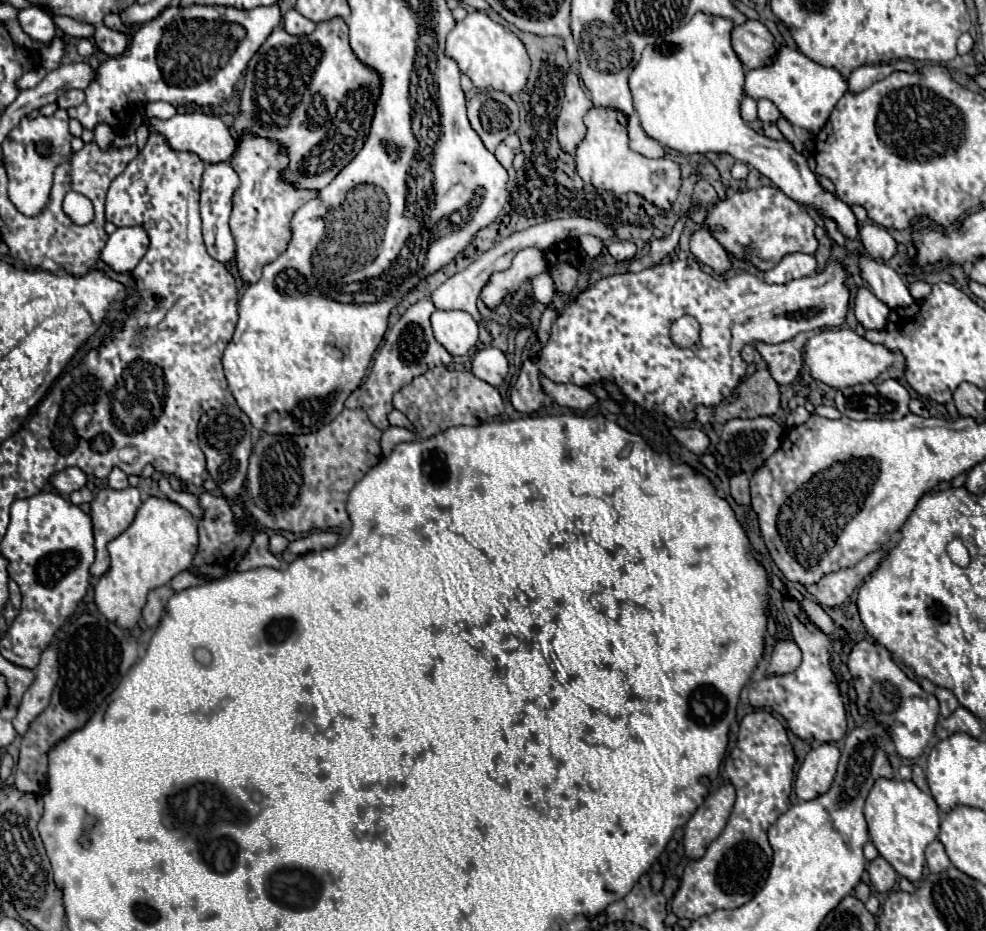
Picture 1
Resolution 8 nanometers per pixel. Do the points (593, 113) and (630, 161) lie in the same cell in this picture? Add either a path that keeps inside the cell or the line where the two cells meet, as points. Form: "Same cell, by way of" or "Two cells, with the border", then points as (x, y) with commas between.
Same cell, by way of (609, 133)

